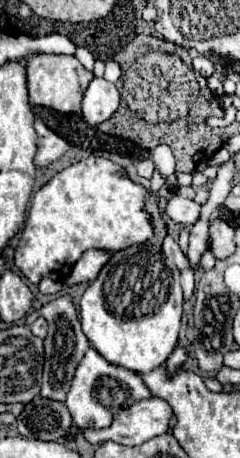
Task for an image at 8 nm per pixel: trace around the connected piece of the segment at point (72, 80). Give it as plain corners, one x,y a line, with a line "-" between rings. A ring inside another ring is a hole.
34,55
28,59
28,95
32,105
44,105
60,113
80,113
82,95
92,79
92,71
84,69
84,65
74,55

